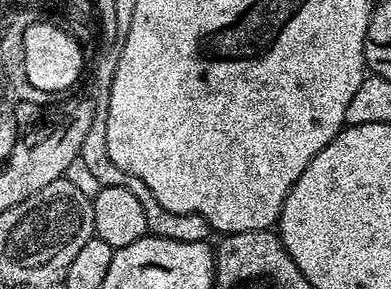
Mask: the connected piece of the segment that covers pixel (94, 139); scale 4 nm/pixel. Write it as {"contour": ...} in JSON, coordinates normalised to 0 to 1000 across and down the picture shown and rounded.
{"contour":[[[269,349],[243,363],[243,405],[225,415],[212,474],[212,516],[202,547],[212,557],[212,571],[223,571],[223,588],[258,630],[261,647],[327,654],[350,685],[355,709],[366,709],[366,737],[376,747],[379,810],[396,813],[404,827],[435,827],[471,841],[522,841],[537,824],[532,813],[540,813],[540,789],[535,772],[519,765],[519,751],[458,744],[417,723],[417,709],[407,709],[407,696],[396,696],[396,668],[386,668],[386,654],[376,654],[376,640],[366,640],[366,626],[355,626],[355,612],[330,606],[315,585],[304,585],[304,571],[294,571],[294,557],[284,557],[284,543],[274,529],[274,353]]]}

